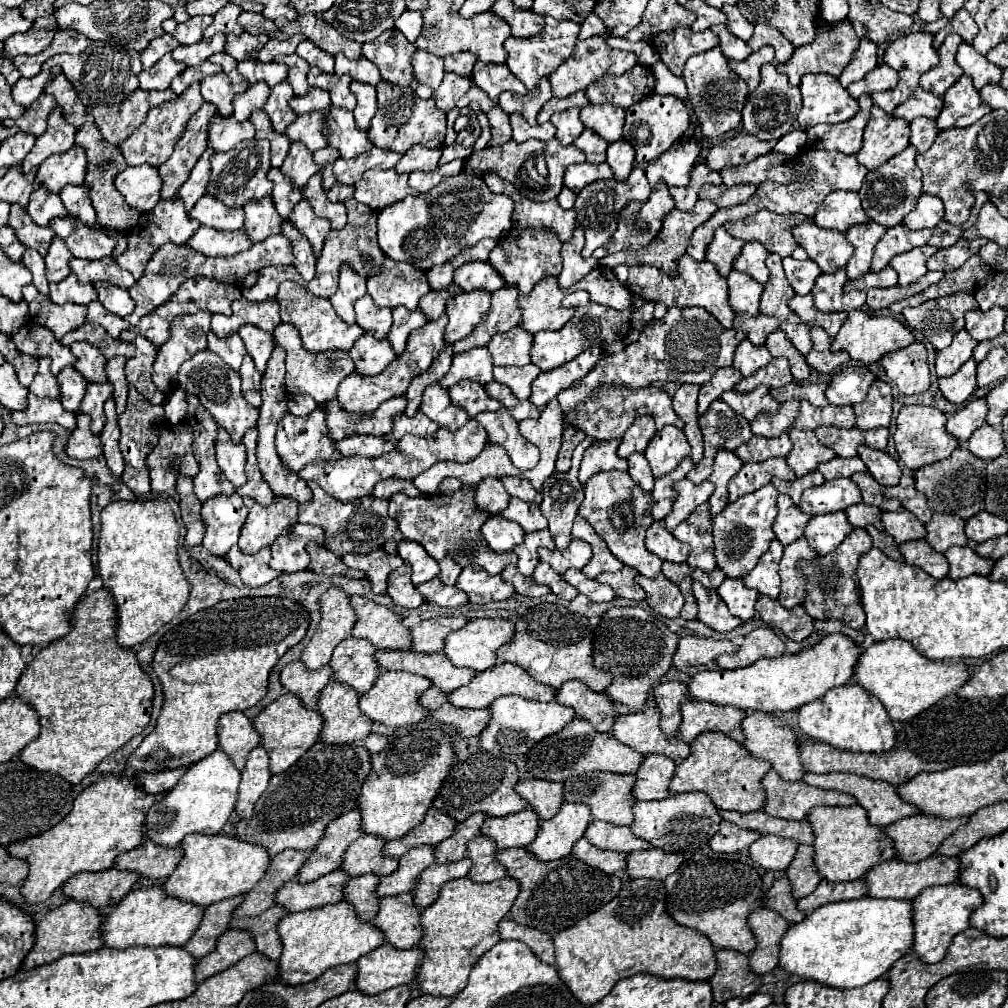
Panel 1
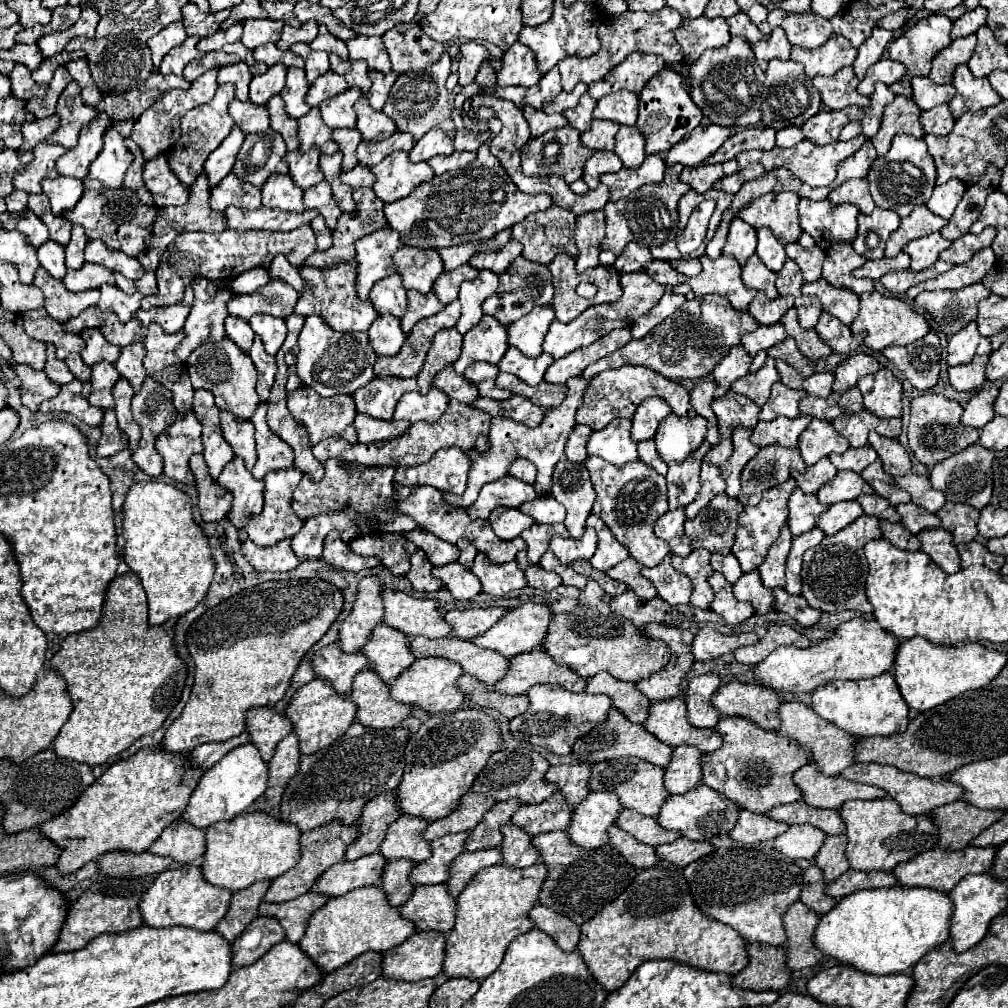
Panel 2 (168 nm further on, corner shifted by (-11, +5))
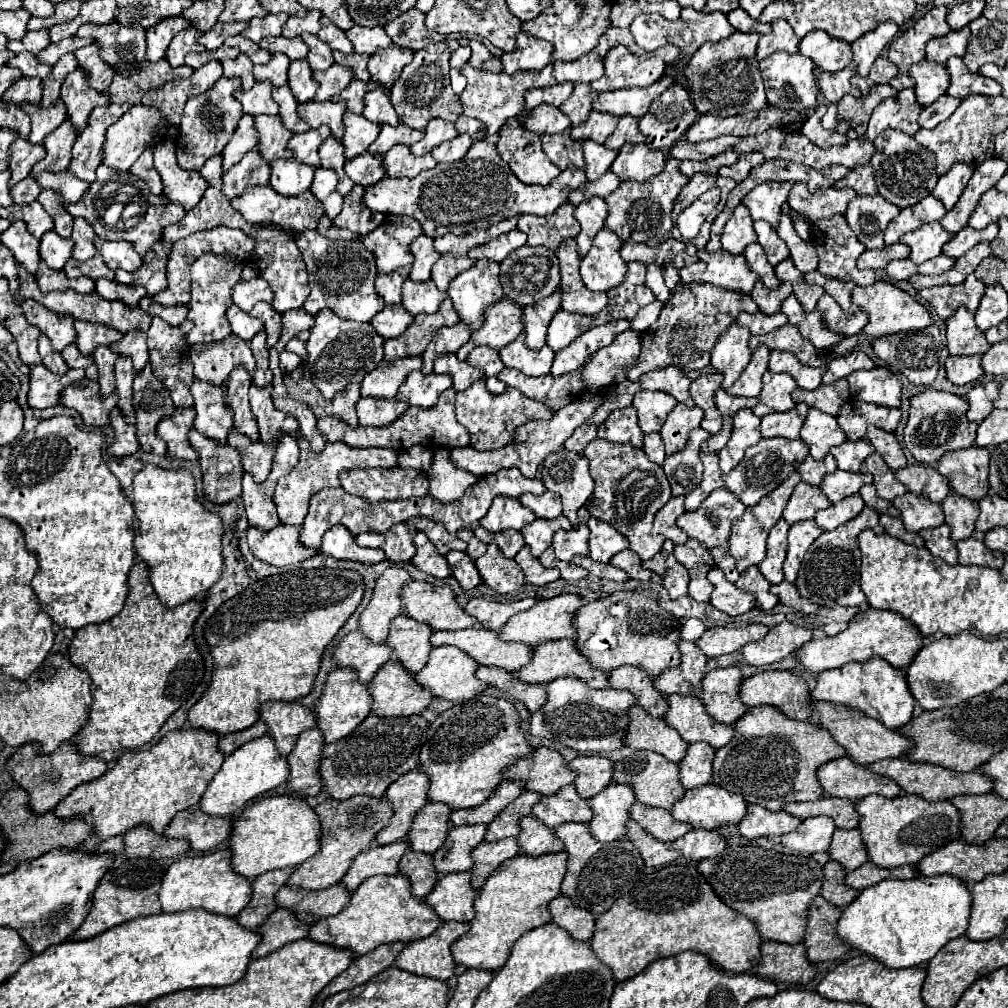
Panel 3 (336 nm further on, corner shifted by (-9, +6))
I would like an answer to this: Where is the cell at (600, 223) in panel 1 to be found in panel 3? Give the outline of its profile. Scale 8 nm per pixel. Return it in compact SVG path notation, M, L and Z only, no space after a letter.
M624 144L612 162L610 170L624 182L646 182L664 170L666 158L660 150L646 148L646 144Z

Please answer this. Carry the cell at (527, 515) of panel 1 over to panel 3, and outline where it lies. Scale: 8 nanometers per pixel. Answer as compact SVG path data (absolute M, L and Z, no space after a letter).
M548 490L540 496L522 494L520 502L522 506L530 508L538 518L544 518L544 520L554 520L562 514L562 502L558 500L558 496L554 496L554 492L548 492Z

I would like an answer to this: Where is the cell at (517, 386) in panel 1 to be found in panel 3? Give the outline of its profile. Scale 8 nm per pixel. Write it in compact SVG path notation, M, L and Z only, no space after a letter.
M520 334L516 340L512 340L506 348L500 350L500 360L504 362L506 368L516 368L526 376L546 376L552 368L554 352L548 346L536 352L526 348L526 344L522 344L522 334Z

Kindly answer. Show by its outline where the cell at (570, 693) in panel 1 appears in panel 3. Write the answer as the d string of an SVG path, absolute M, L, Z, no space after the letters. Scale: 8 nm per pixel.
M622 666L612 670L608 674L608 688L626 688L628 692L634 694L638 706L654 718L662 718L668 708L666 696L654 690L652 678L646 676L646 672L642 672L640 668Z

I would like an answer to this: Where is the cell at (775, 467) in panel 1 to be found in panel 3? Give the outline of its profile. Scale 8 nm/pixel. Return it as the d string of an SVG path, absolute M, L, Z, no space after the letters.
M786 438L760 440L756 446L746 450L742 462L730 474L724 474L726 488L732 494L736 494L744 502L744 506L754 506L760 502L762 496L778 488L794 472L794 466L798 466L806 456L808 452L802 440L786 440Z

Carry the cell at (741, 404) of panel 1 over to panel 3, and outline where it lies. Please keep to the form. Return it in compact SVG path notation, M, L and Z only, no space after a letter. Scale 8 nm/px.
M758 346L758 350L752 354L750 364L744 368L742 376L726 390L732 396L748 396L758 398L762 392L762 376L768 370L770 350L766 346Z

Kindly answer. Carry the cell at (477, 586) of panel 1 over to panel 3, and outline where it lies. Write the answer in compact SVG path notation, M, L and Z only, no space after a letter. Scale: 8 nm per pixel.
M488 544L488 550L476 560L476 568L482 582L500 594L514 592L524 584L524 572L496 544Z

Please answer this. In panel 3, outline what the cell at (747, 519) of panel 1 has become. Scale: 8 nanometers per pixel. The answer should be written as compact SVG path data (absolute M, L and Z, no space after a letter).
M792 472L786 482L782 482L774 492L766 494L756 506L746 508L744 516L734 522L734 528L732 528L732 534L730 534L730 548L728 548L728 552L736 558L736 568L740 572L744 572L748 566L760 564L766 558L766 538L768 538L772 526L782 518L782 510L788 504L788 500L790 500L790 496L792 496L792 492L794 492L798 482L800 482L800 474Z

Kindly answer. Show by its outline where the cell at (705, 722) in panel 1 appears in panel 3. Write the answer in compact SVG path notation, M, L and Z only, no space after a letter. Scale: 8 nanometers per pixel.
M764 670L744 678L738 696L746 706L772 706L792 720L808 718L808 686L802 678L790 672Z

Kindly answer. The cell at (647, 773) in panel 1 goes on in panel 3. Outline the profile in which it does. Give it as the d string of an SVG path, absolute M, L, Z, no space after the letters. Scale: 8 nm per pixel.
M706 742L688 744L686 754L680 760L680 784L686 790L710 782L712 756L714 756L714 748L710 744Z

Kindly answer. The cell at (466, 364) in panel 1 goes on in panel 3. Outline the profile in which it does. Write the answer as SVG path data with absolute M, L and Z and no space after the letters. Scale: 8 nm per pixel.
M502 298L500 302L486 308L482 328L478 328L470 336L470 340L458 350L458 354L456 354L458 360L464 362L470 354L470 348L474 348L474 346L488 346L492 350L502 350L522 332L520 314L522 314L522 310L516 308L516 304L510 304L506 298Z

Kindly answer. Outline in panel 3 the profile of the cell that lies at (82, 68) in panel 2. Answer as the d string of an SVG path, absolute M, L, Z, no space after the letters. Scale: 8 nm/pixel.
M92 42L92 44L76 50L74 56L78 60L78 68L86 74L88 84L98 92L108 90L108 86L114 78L114 70L98 56L98 44Z

